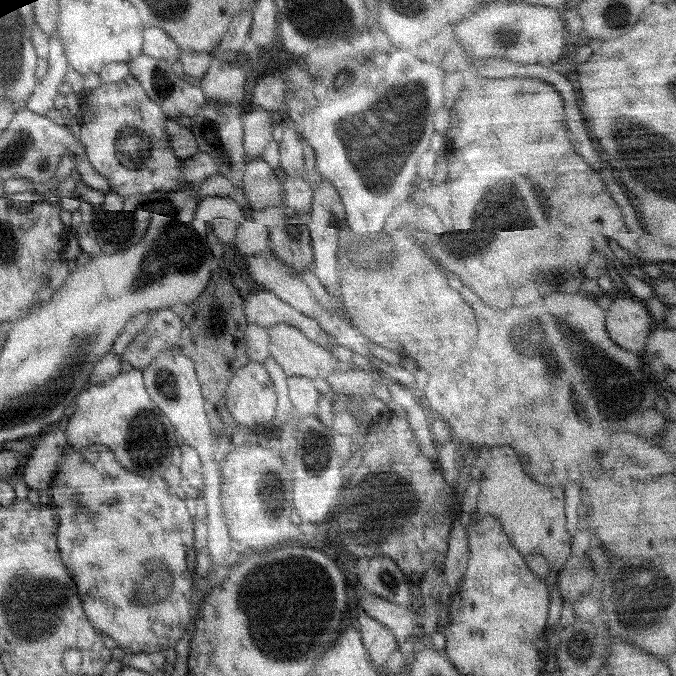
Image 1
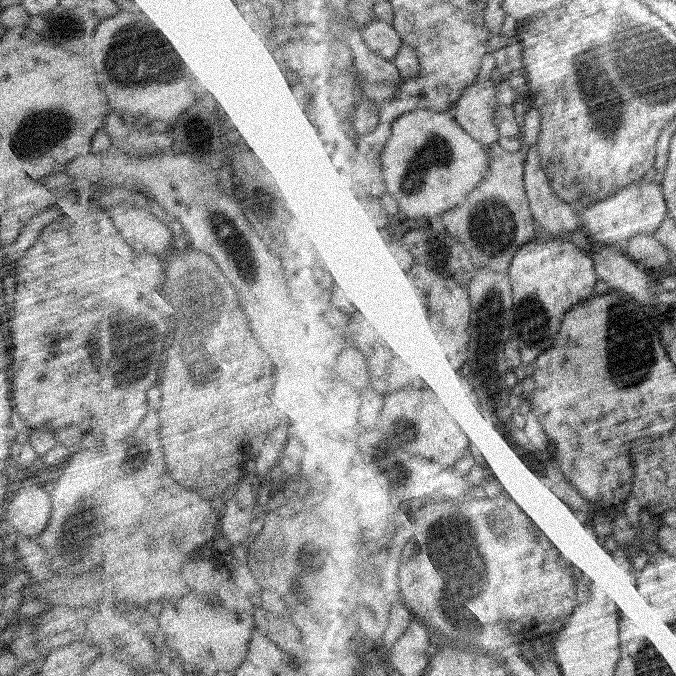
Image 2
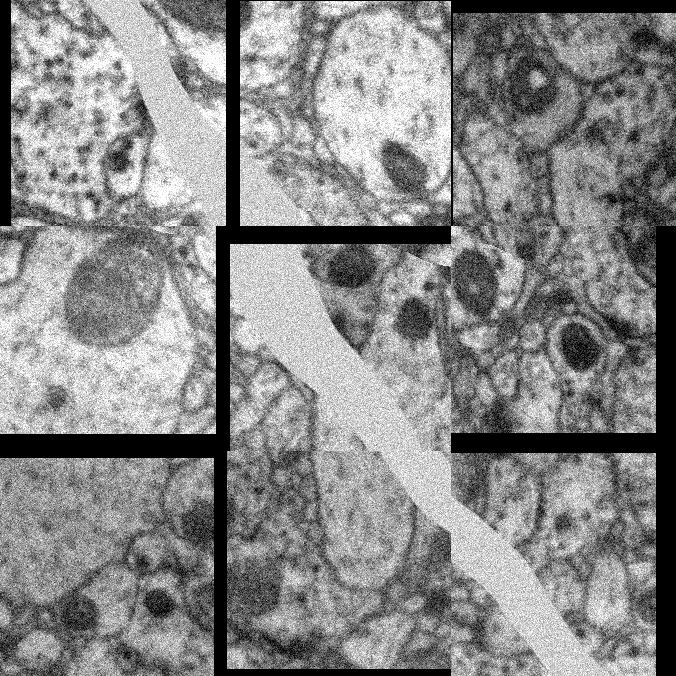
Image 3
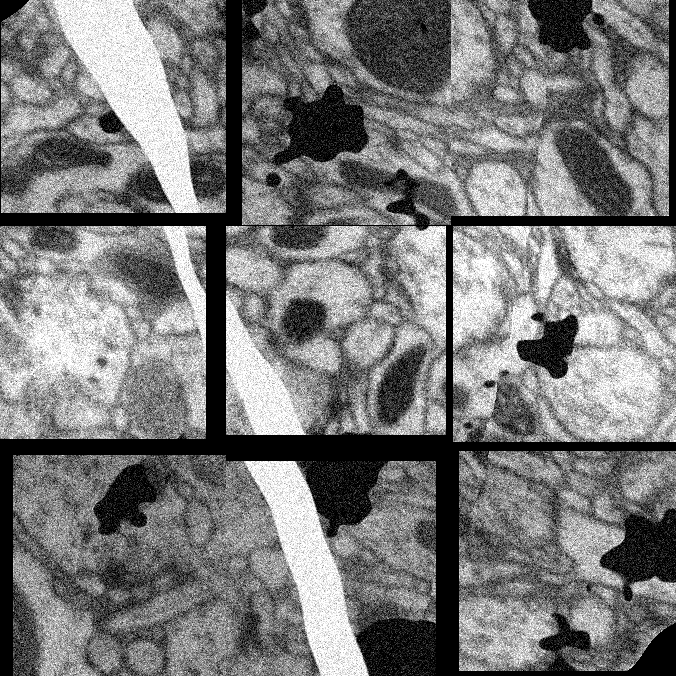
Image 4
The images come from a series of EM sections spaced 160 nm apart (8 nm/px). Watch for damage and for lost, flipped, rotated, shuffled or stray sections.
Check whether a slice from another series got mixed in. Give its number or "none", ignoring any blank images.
3

